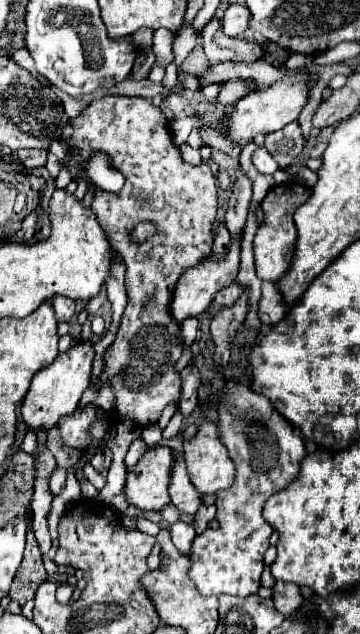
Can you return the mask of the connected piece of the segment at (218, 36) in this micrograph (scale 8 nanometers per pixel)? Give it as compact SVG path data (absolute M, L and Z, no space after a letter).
M211 18L207 28L201 30L203 50L211 62L225 62L225 60L247 60L253 62L265 56L265 48L261 44L253 44L245 38L229 38L221 30L221 20Z

